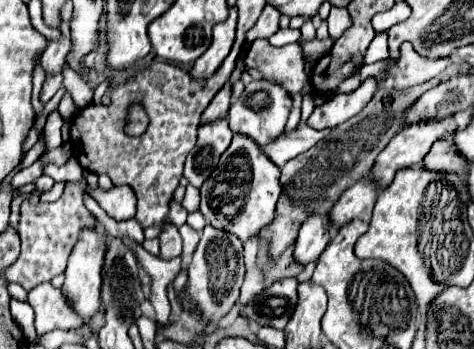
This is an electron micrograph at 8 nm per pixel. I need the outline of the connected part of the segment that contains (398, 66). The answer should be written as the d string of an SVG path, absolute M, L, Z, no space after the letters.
M404 43L400 49L400 59L388 65L388 77L382 79L382 87L386 89L404 89L418 83L424 83L450 65L450 59L424 59L412 49L410 43Z

